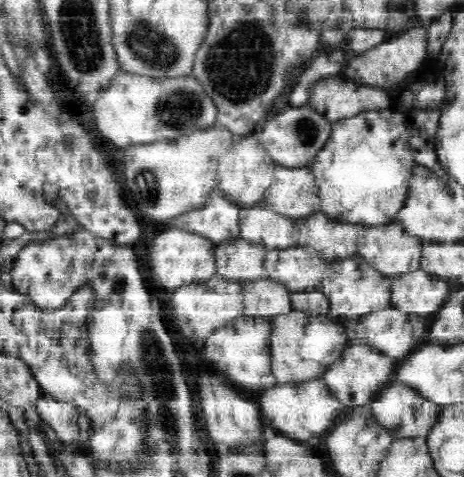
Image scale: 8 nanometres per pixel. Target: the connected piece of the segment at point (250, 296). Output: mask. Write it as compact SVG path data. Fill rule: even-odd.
M274 280L244 281L242 286L245 315L271 318L293 310L292 292Z

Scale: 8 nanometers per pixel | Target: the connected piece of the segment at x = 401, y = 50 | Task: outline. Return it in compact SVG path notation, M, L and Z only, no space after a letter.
M408 28L400 37L383 41L382 44L358 55L351 54L344 74L362 85L390 90L394 86L399 86L410 73L421 71L421 64L428 57L426 44L428 44L426 28Z

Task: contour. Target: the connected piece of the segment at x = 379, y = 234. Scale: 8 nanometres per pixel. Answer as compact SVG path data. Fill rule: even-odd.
M400 224L370 226L370 228L358 226L358 233L357 254L364 258L373 270L394 277L420 268L422 242L416 236L406 234Z

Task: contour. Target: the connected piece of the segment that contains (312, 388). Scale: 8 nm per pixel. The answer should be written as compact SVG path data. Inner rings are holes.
M323 377L318 380L310 380L310 382L300 382L300 386L278 384L262 396L258 406L260 406L264 426L268 426L270 430L276 428L294 440L308 440L312 434L318 436L324 430L330 430L332 424L336 424L344 408L342 403L333 394L330 394L330 389Z

